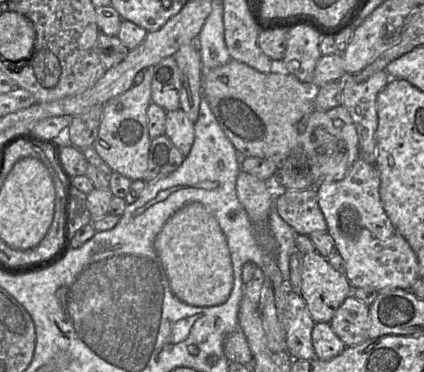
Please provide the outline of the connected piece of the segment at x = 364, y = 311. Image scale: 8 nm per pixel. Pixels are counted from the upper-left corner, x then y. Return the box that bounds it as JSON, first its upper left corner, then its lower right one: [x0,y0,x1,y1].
[329,293,369,347]

